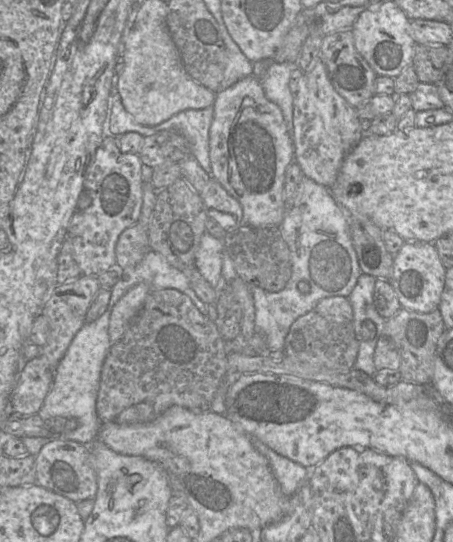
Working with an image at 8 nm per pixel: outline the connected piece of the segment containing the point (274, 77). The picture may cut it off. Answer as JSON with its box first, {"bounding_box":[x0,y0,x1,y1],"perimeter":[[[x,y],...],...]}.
{"bounding_box":[259,62,297,133],"perimeter":[[[271,62],[265,75],[259,79],[266,97],[280,107],[290,133],[293,129],[293,94],[289,89],[289,79],[296,67],[297,63]]]}

